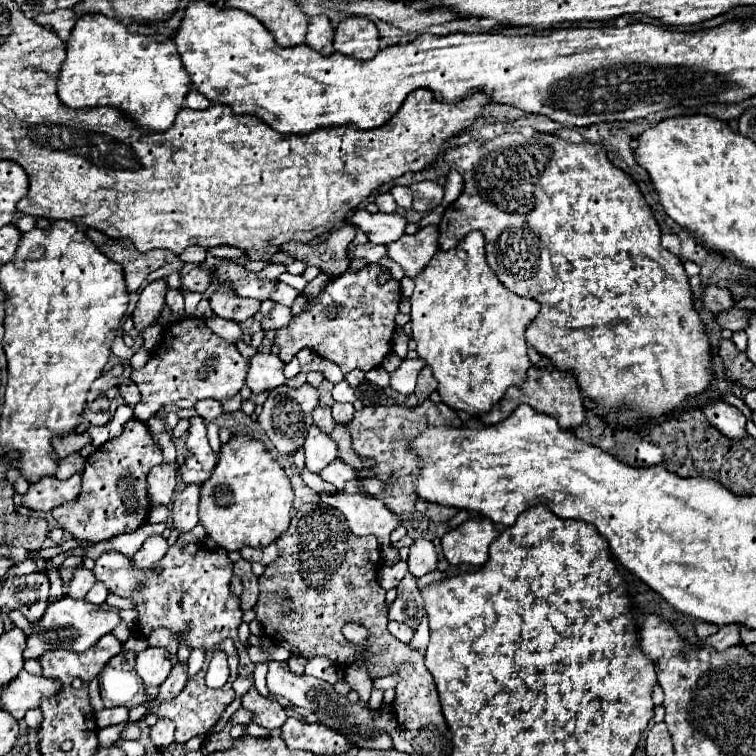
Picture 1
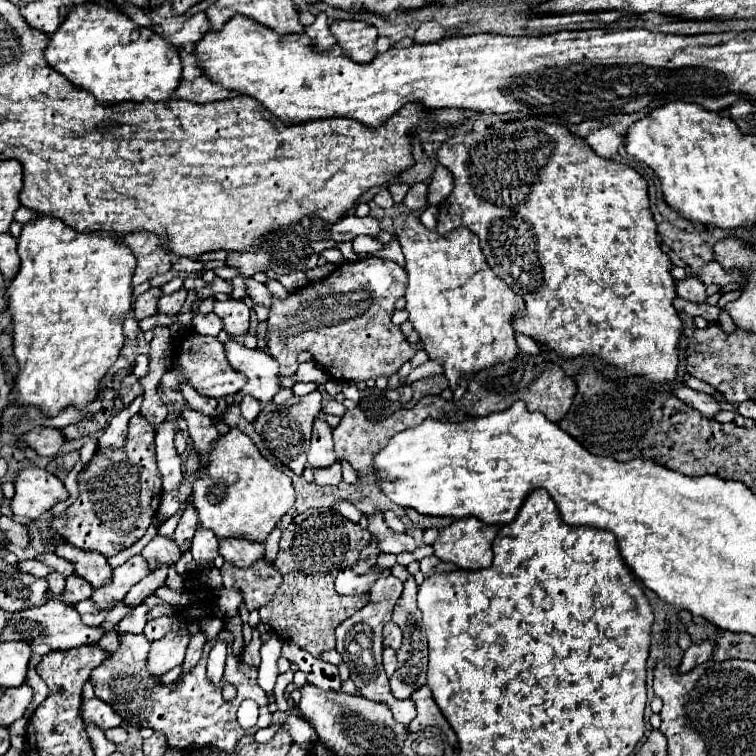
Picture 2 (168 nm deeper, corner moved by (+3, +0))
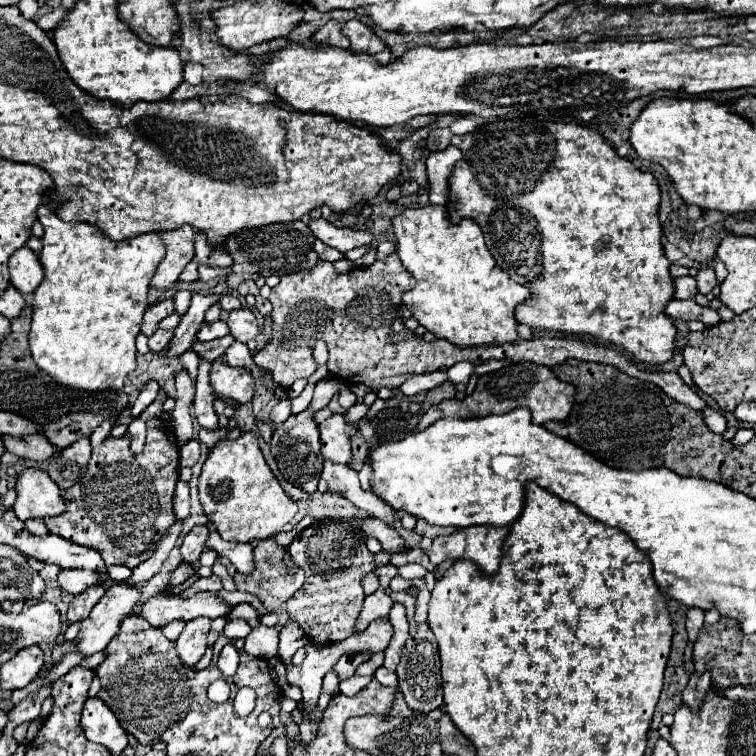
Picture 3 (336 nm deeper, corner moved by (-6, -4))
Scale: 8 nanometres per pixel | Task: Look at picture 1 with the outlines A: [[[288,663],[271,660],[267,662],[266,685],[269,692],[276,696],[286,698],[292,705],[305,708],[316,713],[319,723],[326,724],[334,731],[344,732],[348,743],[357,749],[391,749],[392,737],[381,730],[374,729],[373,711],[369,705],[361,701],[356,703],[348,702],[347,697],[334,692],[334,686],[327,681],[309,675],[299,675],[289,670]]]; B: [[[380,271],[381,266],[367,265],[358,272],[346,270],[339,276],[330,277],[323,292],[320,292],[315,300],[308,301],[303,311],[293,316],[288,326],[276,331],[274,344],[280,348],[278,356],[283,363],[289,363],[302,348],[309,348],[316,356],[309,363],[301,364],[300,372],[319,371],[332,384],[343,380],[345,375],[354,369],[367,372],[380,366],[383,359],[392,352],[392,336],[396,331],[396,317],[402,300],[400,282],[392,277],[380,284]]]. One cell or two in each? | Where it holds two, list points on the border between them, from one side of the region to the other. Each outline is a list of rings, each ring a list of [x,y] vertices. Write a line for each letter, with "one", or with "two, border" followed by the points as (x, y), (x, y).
A: one
B: two, border (316, 355), (332, 361), (345, 374)

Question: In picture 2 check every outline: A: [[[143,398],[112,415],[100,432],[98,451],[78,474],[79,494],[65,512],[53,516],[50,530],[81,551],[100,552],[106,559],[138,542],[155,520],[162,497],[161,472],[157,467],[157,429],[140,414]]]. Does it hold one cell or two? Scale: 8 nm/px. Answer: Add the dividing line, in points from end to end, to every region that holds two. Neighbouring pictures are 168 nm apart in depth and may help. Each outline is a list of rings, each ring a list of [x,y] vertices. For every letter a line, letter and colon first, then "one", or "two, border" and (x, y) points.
A: two, border (139, 413), (136, 413), (129, 420), (127, 438), (122, 446), (108, 446), (98, 450)

